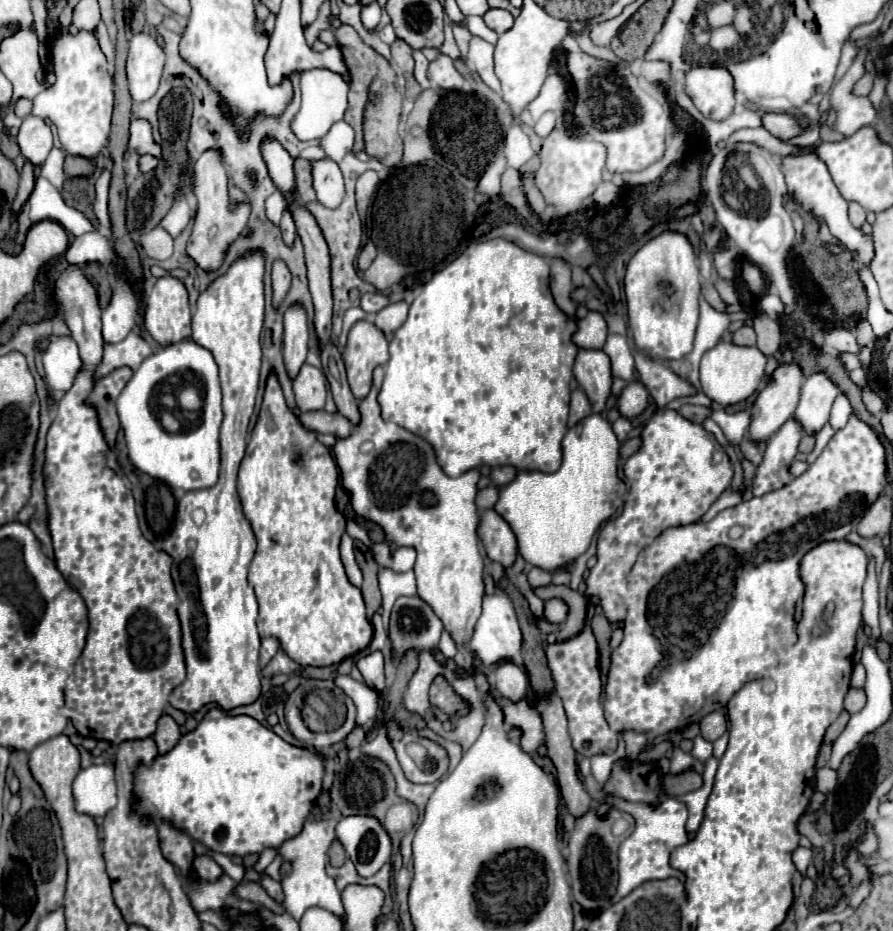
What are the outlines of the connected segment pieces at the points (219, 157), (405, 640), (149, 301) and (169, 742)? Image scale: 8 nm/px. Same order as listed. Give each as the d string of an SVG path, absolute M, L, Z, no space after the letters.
M208 149L196 159L192 189L198 199L198 211L196 211L196 221L192 227L192 235L190 235L186 253L196 261L196 265L200 269L216 271L224 263L228 247L240 237L240 233L248 225L252 205L250 205L250 201L240 201L240 203L230 201L228 171L224 165L222 149Z
M418 595L396 599L390 617L390 643L396 657L406 649L424 651L436 647L442 629L442 621Z
M160 277L144 303L144 327L160 347L192 335L192 311L180 279Z
M162 715L160 723L158 723L158 729L154 733L158 753L166 755L168 751L172 751L176 747L176 743L180 741L180 737L182 737L182 731L176 725L176 721L172 717L168 717L168 715Z

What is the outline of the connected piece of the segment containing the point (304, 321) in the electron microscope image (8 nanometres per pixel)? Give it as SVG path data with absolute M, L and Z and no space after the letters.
M292 303L284 313L284 363L294 379L308 353L308 317L302 303Z

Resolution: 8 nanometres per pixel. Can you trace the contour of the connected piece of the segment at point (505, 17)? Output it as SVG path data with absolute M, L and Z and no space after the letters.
M490 7L490 9L484 13L482 19L484 19L484 23L486 23L490 29L494 29L496 33L508 31L508 27L512 27L512 23L514 23L514 17L512 17L510 11L506 11L506 9L494 9L494 7Z

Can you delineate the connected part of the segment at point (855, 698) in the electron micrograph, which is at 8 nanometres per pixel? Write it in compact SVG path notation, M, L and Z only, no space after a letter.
M850 689L846 699L844 699L844 709L848 713L856 713L856 711L860 711L864 707L864 703L866 703L864 691L862 689Z

